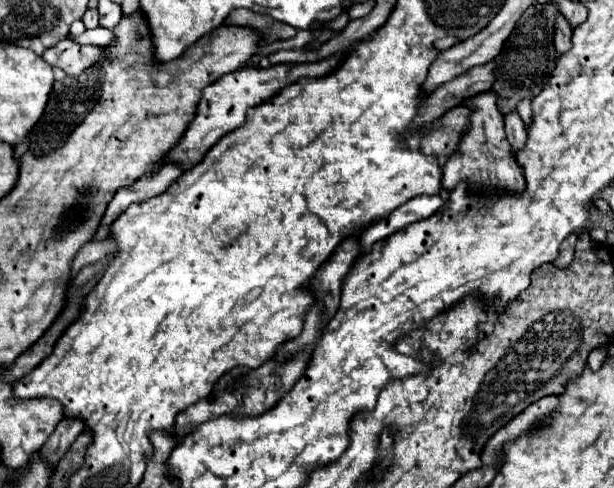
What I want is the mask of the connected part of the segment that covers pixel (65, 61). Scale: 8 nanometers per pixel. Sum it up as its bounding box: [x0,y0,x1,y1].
[43,38,107,78]

